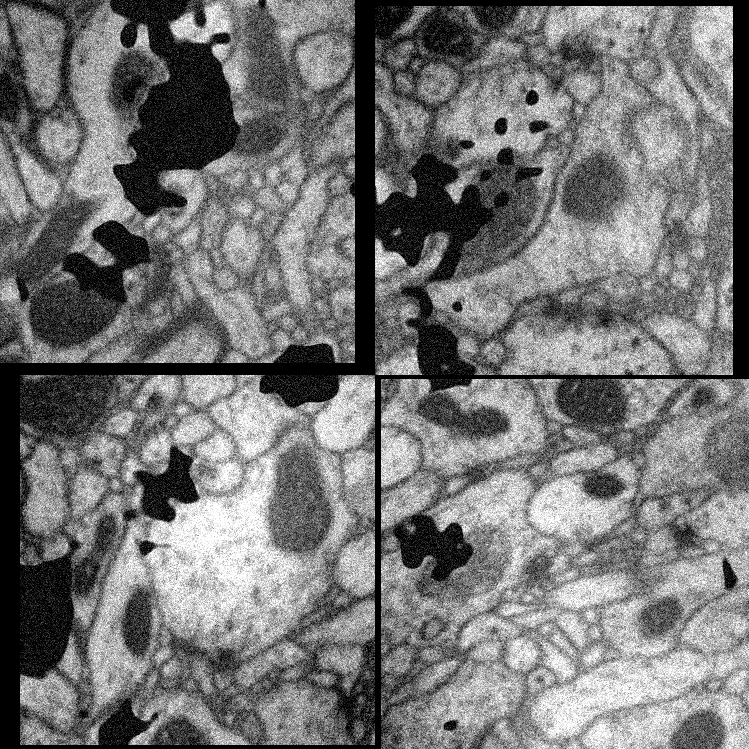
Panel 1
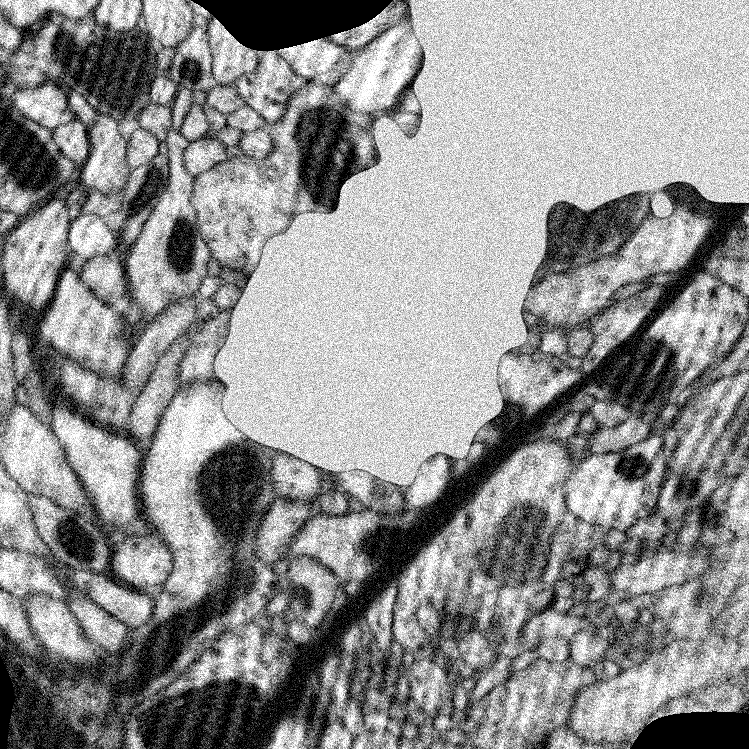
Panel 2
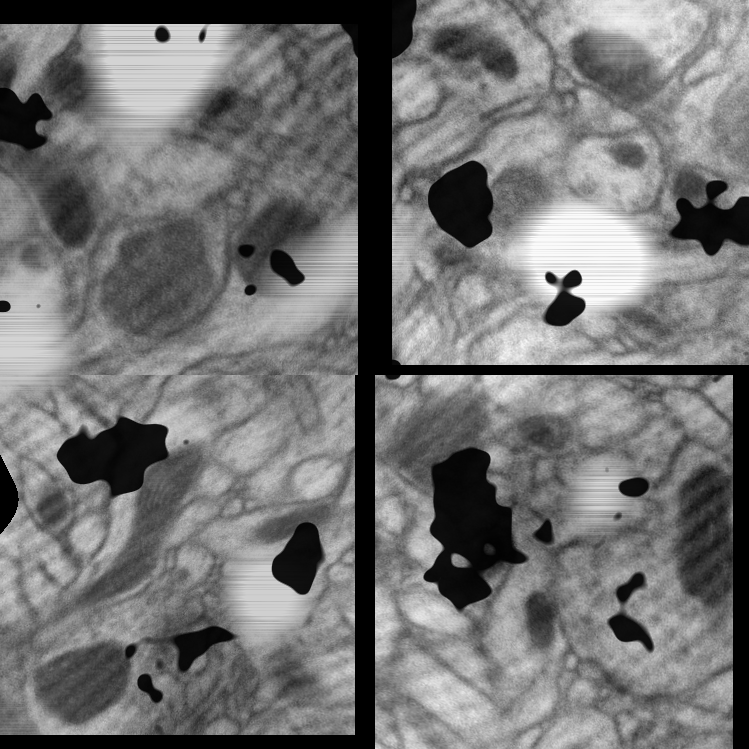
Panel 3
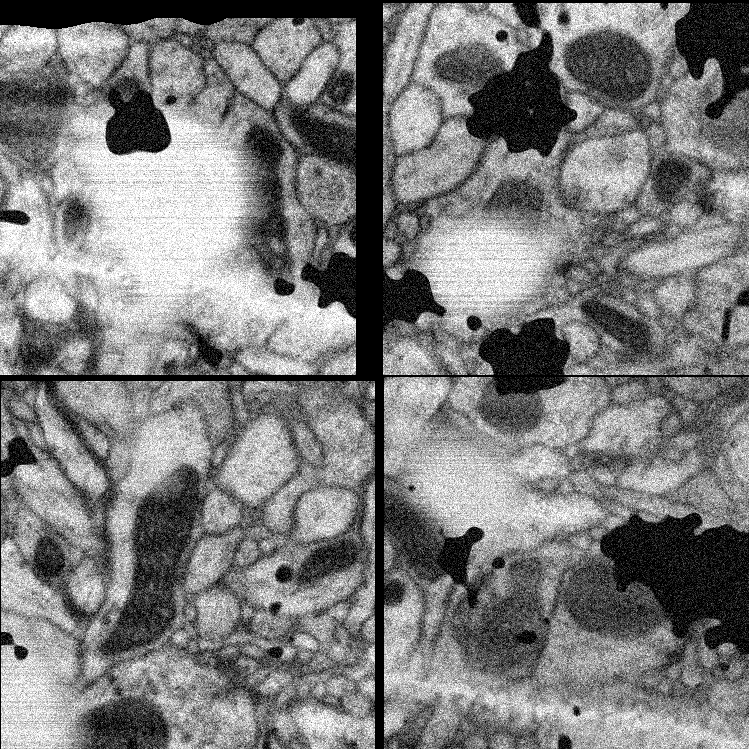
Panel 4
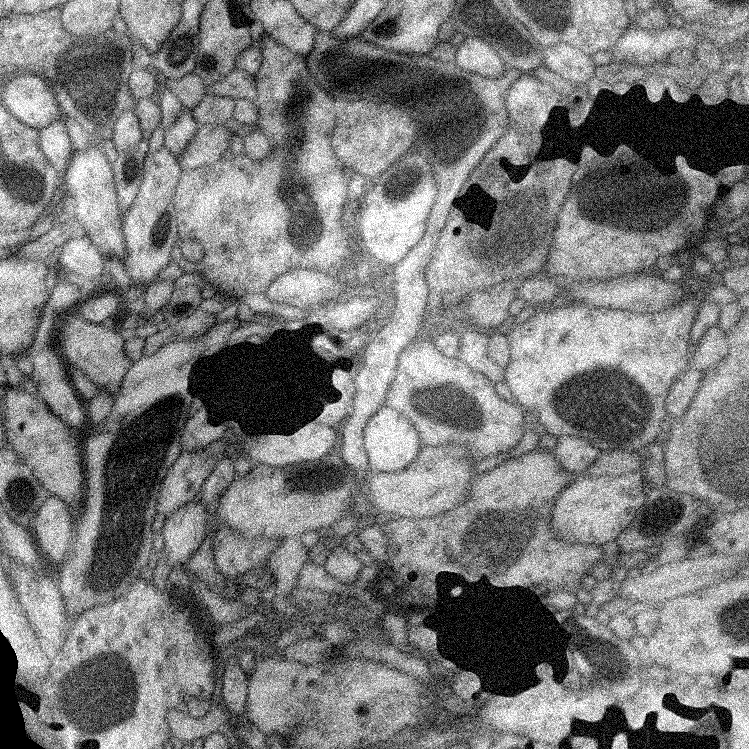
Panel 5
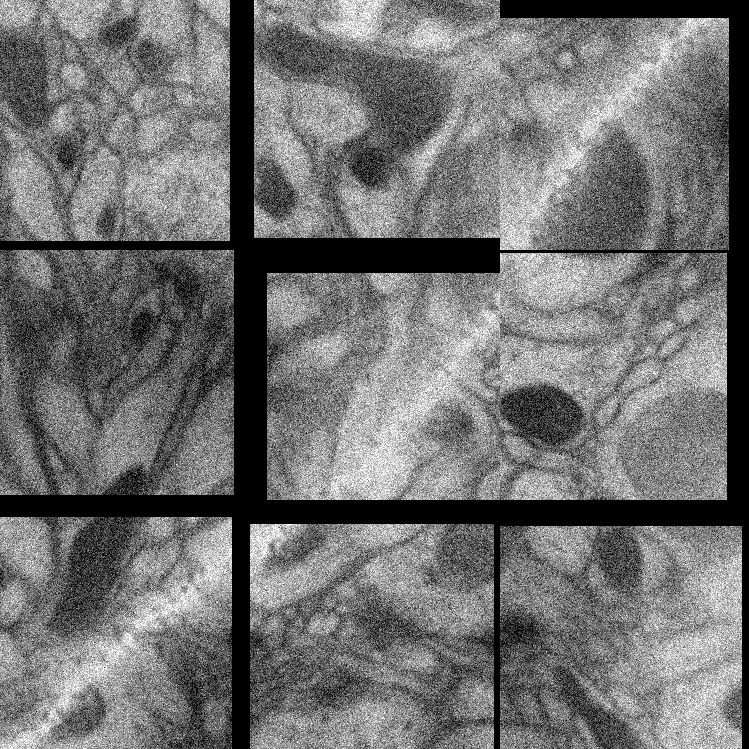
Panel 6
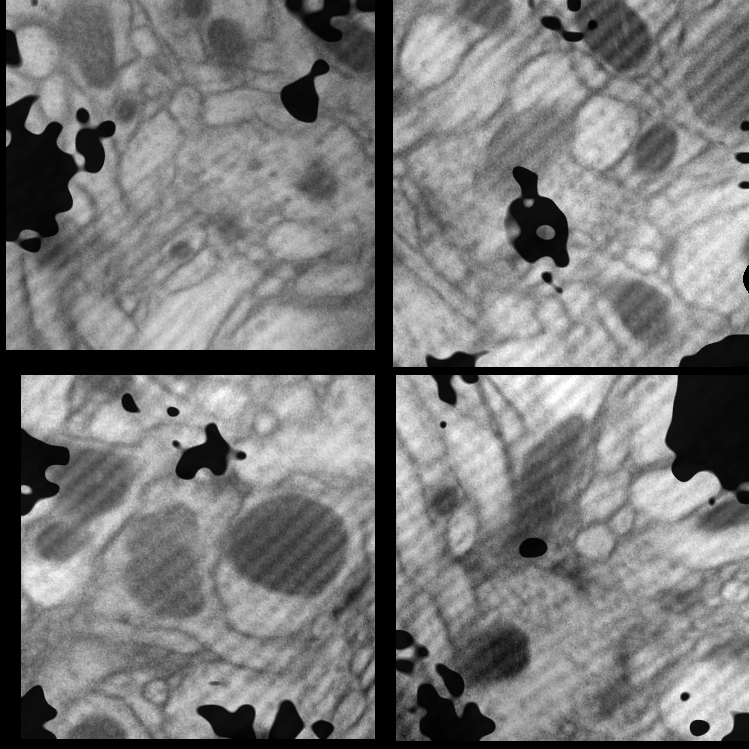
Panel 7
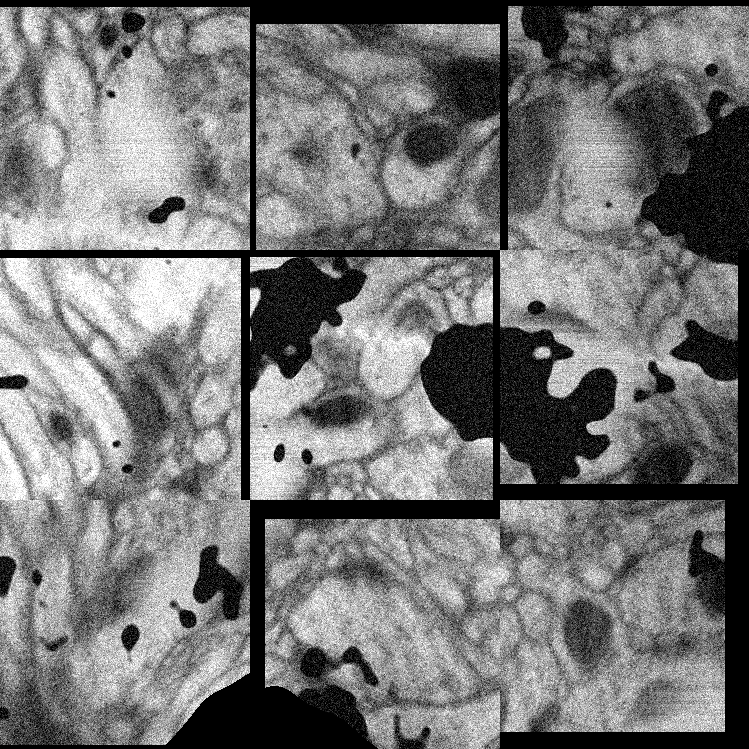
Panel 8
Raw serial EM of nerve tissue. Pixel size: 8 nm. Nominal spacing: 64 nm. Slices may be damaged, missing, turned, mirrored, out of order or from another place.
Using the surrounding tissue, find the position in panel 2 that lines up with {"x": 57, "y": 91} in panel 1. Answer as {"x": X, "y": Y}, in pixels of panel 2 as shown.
{"x": 133, "y": 517}

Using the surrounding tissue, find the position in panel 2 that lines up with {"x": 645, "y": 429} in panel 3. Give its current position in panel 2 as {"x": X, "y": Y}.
{"x": 262, "y": 68}

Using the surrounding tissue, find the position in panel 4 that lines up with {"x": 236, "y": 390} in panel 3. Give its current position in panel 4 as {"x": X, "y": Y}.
{"x": 215, "y": 410}

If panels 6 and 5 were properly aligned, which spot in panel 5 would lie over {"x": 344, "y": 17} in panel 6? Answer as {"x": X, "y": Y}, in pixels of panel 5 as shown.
{"x": 404, "y": 32}

